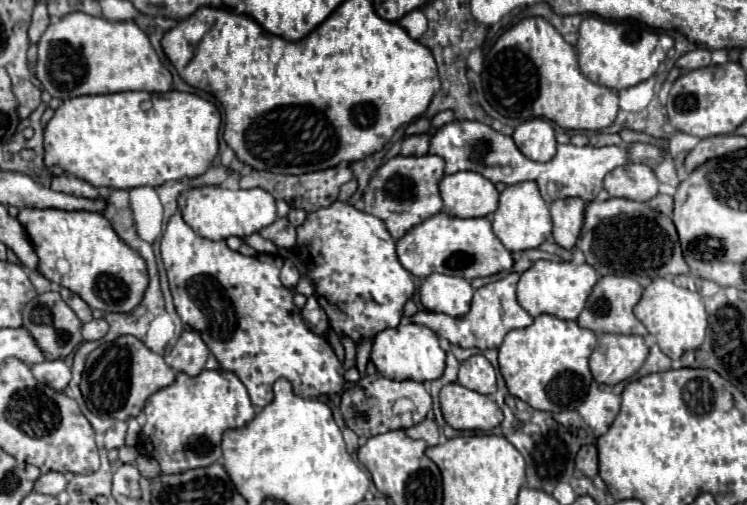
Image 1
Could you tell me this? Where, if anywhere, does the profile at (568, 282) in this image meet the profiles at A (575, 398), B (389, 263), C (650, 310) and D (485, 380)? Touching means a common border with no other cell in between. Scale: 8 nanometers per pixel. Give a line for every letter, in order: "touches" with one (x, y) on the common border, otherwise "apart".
A: touches (556, 317)
B: apart
C: apart
D: apart

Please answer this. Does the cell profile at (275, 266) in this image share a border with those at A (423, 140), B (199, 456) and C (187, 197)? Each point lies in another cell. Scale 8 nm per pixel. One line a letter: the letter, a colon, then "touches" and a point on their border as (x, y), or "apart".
A: apart
B: touches (243, 385)
C: touches (195, 231)

